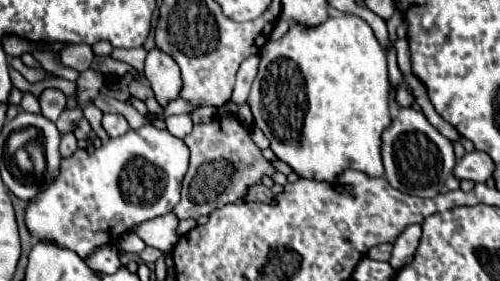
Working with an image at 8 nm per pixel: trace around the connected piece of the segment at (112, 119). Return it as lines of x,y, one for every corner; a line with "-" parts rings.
103,114
101,126
105,128
105,132
111,138
117,138
117,136
121,136
121,134
125,134
129,130
129,122
121,114

